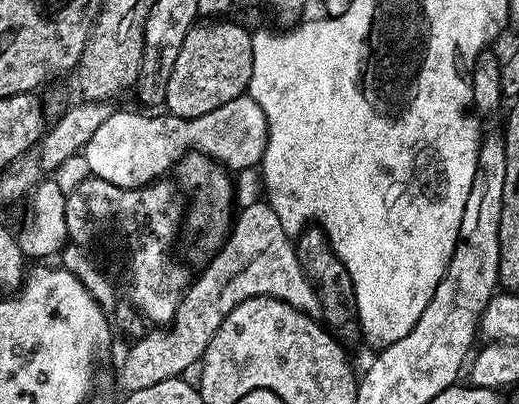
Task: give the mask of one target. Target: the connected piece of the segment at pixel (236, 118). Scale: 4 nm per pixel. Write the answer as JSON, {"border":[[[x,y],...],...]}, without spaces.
{"border":[[[246,92],[238,95],[234,100],[227,101],[221,107],[194,118],[169,114],[148,116],[146,114],[149,113],[138,112],[114,110],[109,119],[94,132],[82,151],[82,159],[84,158],[91,177],[106,180],[116,187],[140,187],[163,177],[166,170],[171,171],[175,163],[189,152],[208,155],[232,172],[255,169],[264,158],[269,125],[266,124],[265,112],[261,105]]]}

